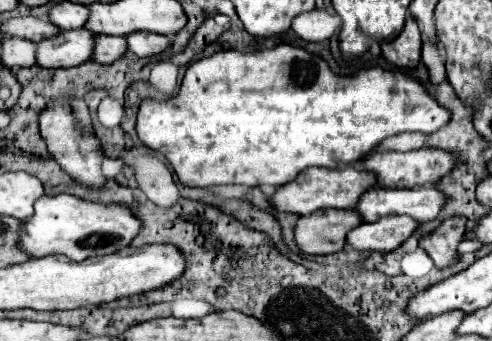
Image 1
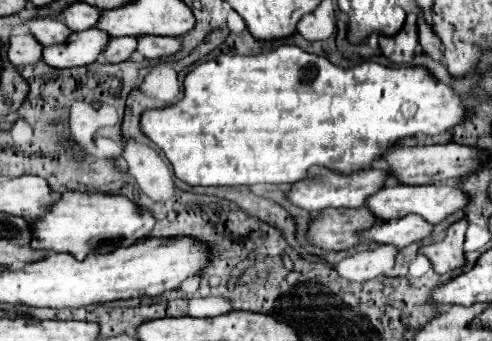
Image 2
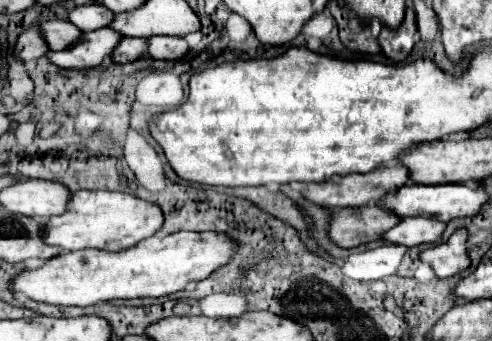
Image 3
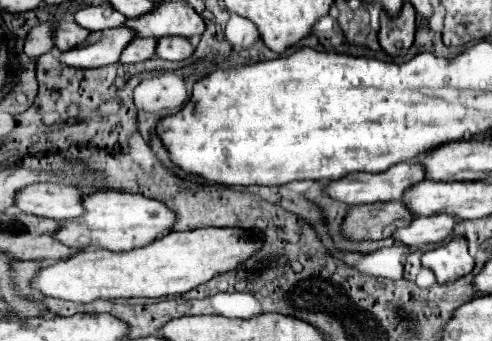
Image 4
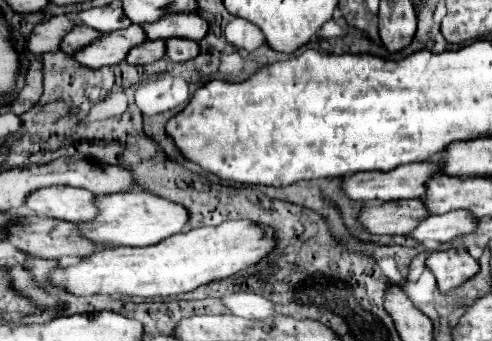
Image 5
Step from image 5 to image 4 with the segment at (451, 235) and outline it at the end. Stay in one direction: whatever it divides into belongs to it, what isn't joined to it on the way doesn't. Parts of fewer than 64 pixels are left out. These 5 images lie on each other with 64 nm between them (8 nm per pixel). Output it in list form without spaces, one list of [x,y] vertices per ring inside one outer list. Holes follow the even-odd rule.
[[[436,214],[436,216],[428,216],[428,218],[416,218],[412,220],[408,226],[398,228],[392,238],[410,246],[410,248],[418,248],[422,244],[436,244],[442,242],[454,228],[454,224],[458,222],[456,216],[450,214]]]

